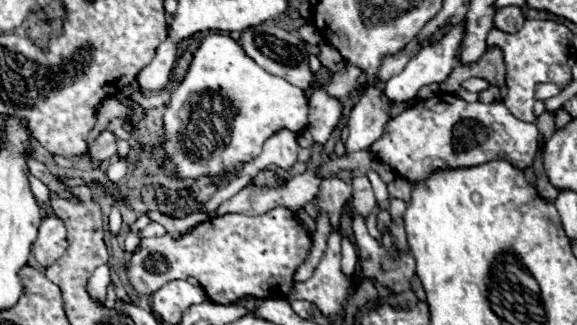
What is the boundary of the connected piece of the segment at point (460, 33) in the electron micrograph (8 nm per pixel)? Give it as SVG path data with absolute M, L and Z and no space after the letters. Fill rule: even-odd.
M464 22L460 24L454 24L452 30L448 34L444 34L440 40L436 42L430 42L428 46L422 46L420 52L406 64L406 68L390 78L386 84L384 84L384 92L390 100L394 102L406 102L410 98L416 98L418 90L426 84L440 84L448 78L448 74L452 72L452 68L456 68L460 64L460 48L462 48L462 40L464 40Z

